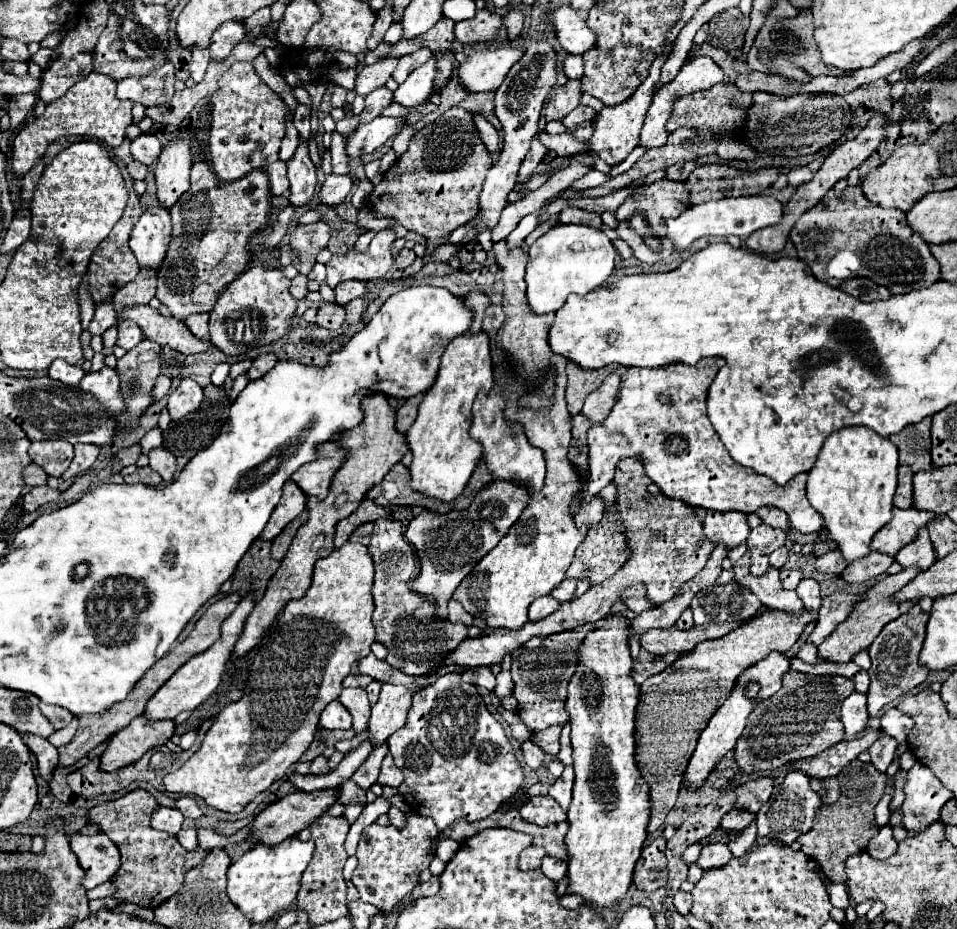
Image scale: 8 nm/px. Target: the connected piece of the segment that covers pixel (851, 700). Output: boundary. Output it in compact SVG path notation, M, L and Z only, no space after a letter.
M853 692L841 706L841 722L845 726L847 736L855 736L867 728L869 712L867 712L867 696Z

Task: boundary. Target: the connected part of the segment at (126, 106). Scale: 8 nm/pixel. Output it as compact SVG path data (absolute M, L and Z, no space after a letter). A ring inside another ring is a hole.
M91 72L87 78L73 84L65 96L51 102L43 116L35 118L27 124L13 140L13 156L11 156L11 170L17 176L27 174L37 160L43 158L49 144L57 142L63 136L87 136L93 140L103 142L105 146L117 148L125 140L125 128L133 122L131 120L131 100L119 100L115 96L117 82L109 76L99 72Z

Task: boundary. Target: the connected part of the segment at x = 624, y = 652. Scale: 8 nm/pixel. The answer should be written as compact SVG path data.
M609 614L601 622L593 626L593 630L583 638L579 646L579 664L577 670L573 672L569 686L567 686L567 702L565 710L569 712L569 724L571 724L571 746L573 746L573 768L575 768L575 786L573 786L573 800L567 810L567 822L569 822L569 832L565 836L565 844L569 850L569 892L567 894L577 894L585 898L585 904L597 904L597 906L615 906L625 892L631 886L633 880L633 868L641 856L641 848L647 840L647 824L649 824L649 810L651 810L651 800L649 800L649 784L641 778L641 772L635 762L635 710L639 702L639 686L633 680L633 658L629 654L629 618L625 614Z

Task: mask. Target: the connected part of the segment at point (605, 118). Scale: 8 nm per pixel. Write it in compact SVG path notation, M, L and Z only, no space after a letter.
M659 58L657 62L653 62L651 72L649 72L649 78L645 78L645 82L633 94L633 98L629 98L627 102L617 104L613 108L611 106L609 108L603 108L597 114L597 118L593 122L595 132L593 132L591 140L587 142L587 150L585 150L587 154L595 154L601 160L605 160L609 166L615 166L615 164L623 162L631 154L631 150L635 146L639 146L639 136L641 136L641 128L643 128L643 122L645 122L645 114L647 114L647 110L651 106L651 100L653 100L653 86L659 80L663 62L665 62L665 58Z

